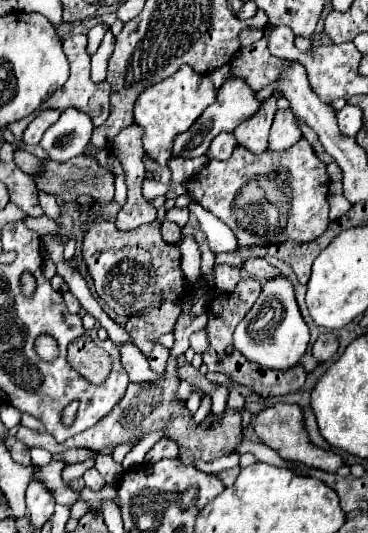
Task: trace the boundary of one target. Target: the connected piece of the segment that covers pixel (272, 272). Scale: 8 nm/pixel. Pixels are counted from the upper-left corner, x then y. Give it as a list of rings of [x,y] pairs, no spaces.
[[[250,258],[244,262],[244,270],[250,272],[250,276],[254,276],[260,282],[266,282],[268,278],[274,278],[276,274],[280,274],[276,268],[272,268],[266,260],[260,258]]]

